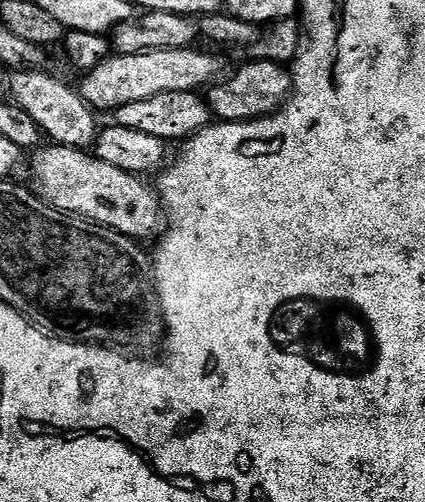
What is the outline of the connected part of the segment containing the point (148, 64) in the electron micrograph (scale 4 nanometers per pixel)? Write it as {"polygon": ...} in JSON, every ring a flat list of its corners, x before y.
{"polygon":[[159,48,147,52,135,52,134,54,114,53,97,64,94,70,88,71,79,85,79,93,87,105,93,107,94,111,109,110,116,112,123,108,123,104,135,104,138,100,151,100,151,96,159,96,159,92,197,92,202,88,208,88,218,81,226,73,225,66,217,54,208,54,205,50,198,48]]}

